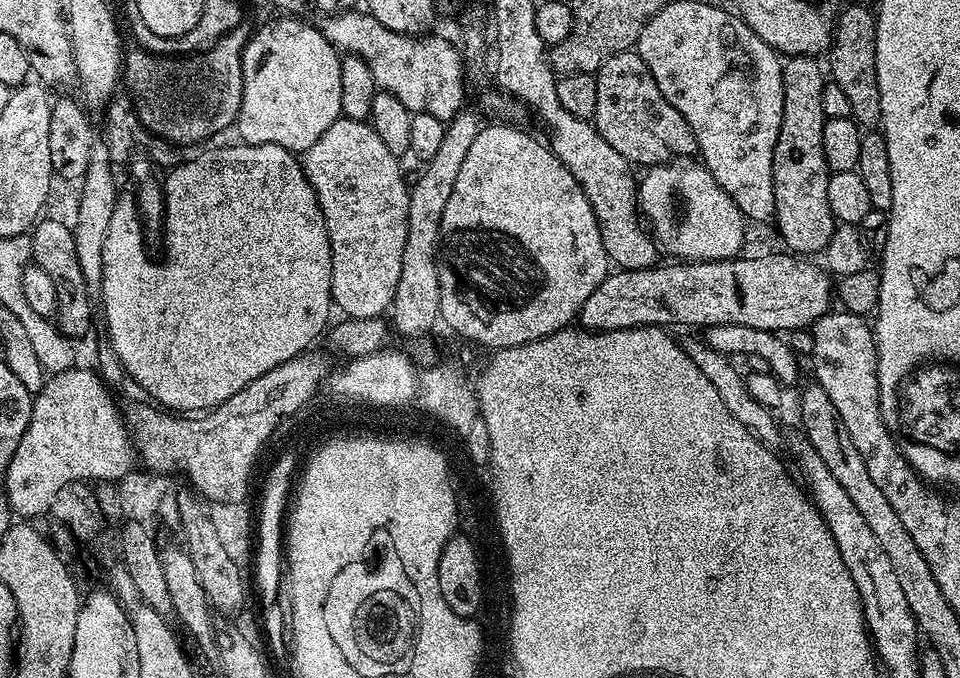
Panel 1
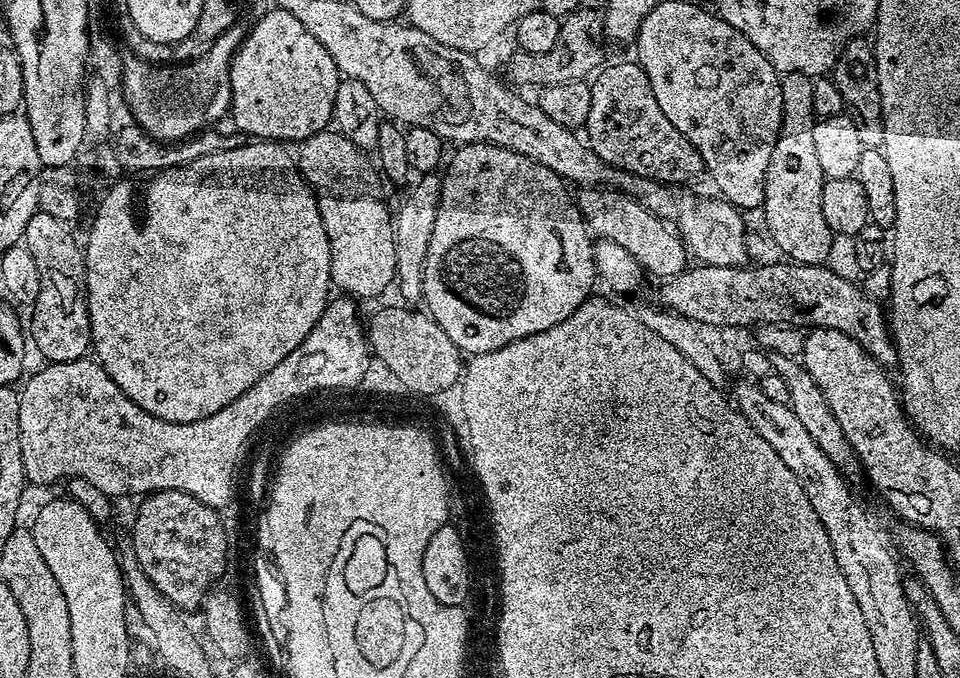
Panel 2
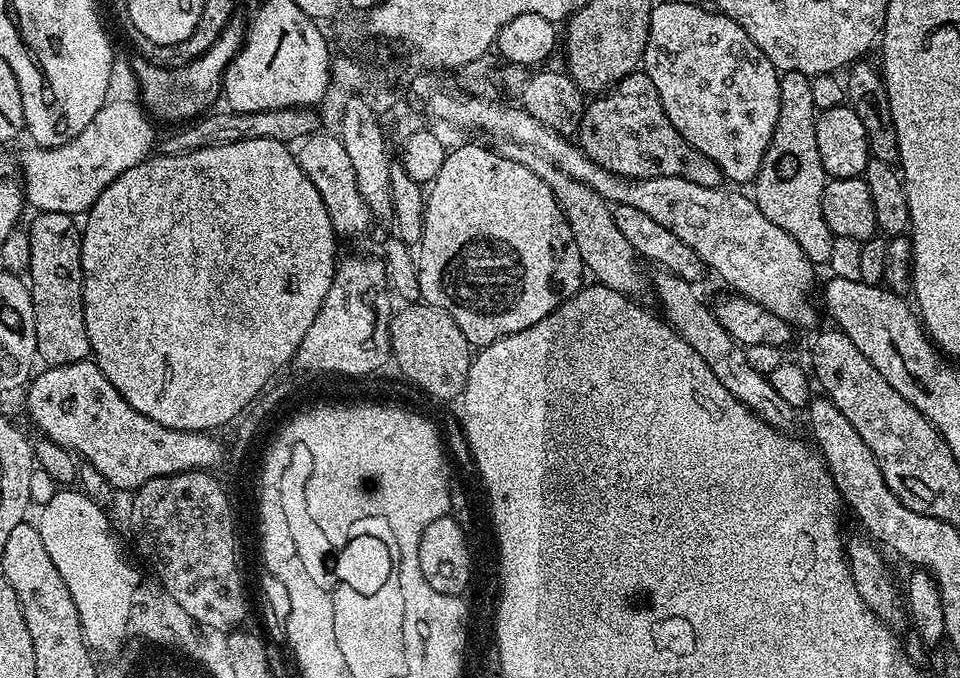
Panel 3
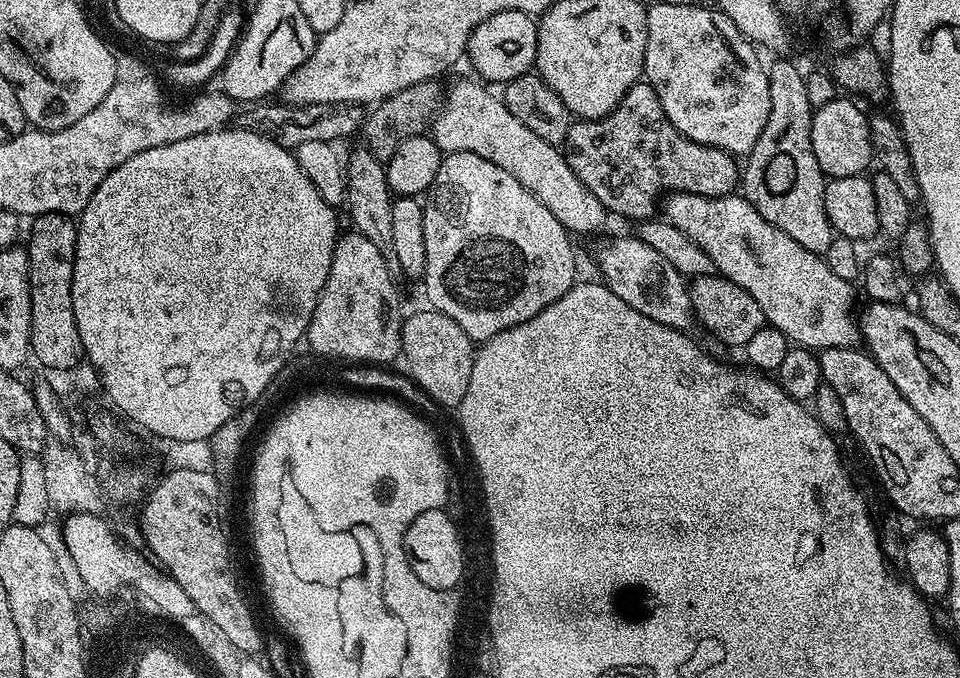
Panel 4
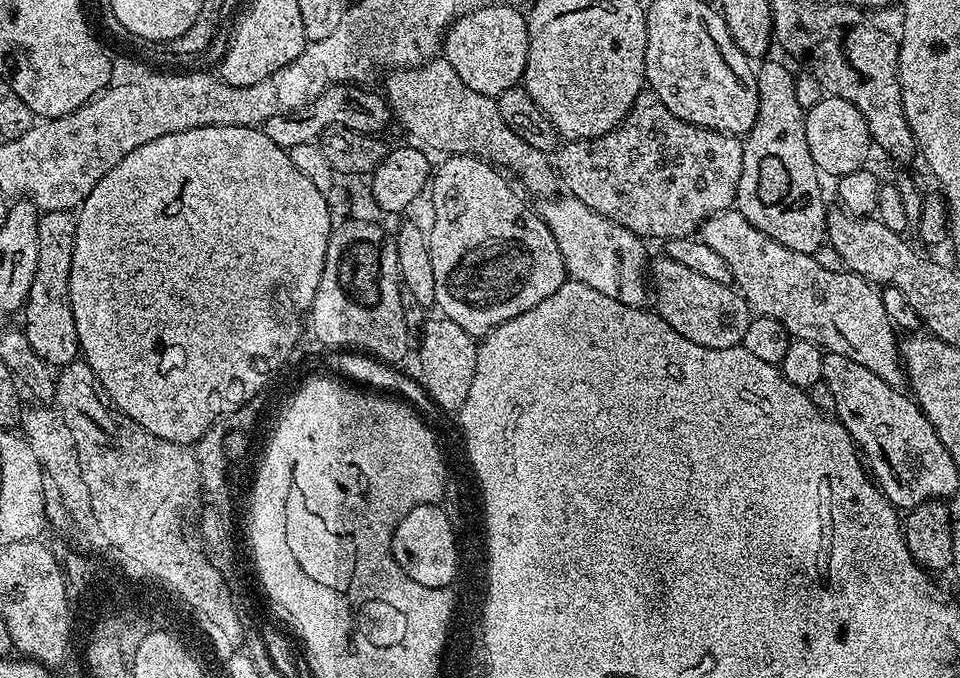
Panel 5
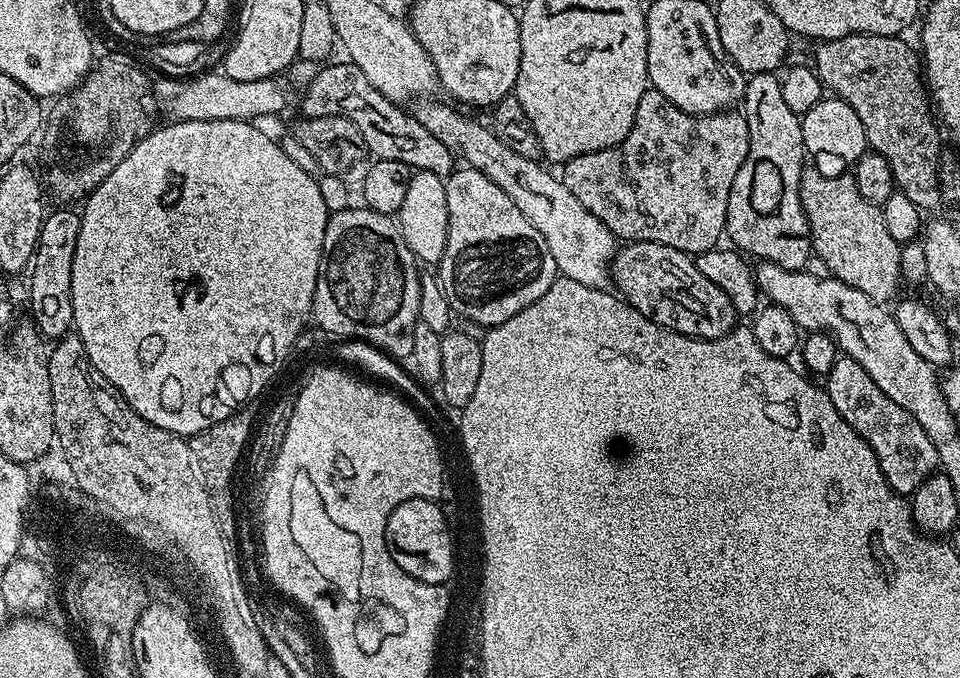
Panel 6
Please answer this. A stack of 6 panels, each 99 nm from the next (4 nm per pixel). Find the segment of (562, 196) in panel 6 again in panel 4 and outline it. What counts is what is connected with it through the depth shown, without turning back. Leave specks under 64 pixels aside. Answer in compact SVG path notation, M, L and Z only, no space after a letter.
M634 234L616 236L609 244L601 246L600 272L610 291L618 294L626 306L634 306L634 310L646 314L646 318L654 318L654 322L662 322L662 326L677 328L679 332L688 332L691 324L693 326L694 315L686 277L674 270L658 250Z

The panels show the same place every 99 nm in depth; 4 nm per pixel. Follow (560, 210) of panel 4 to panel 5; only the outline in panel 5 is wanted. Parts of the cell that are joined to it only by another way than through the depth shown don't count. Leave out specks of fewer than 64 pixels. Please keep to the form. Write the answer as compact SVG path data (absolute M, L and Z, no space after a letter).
M433 58L415 68L397 68L389 71L383 80L382 92L395 123L400 123L417 145L433 153L479 156L513 177L519 176L525 188L540 198L551 197L557 191L558 174L547 153L518 138L502 121L495 99L470 90L448 60Z

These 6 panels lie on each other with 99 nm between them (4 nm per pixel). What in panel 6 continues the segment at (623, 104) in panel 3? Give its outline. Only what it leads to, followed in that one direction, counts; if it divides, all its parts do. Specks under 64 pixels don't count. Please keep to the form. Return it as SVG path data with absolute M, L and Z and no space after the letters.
M649 87L648 91L642 94L642 102L638 102L638 114L634 118L634 126L630 130L630 134L626 134L624 141L613 148L582 154L578 158L568 161L563 165L562 179L570 190L570 194L574 194L574 198L578 198L578 202L582 202L582 206L586 206L586 210L590 210L590 214L594 214L594 218L598 218L598 222L602 222L602 226L606 226L606 230L610 230L617 241L661 243L663 246L672 246L676 250L687 252L689 256L695 258L700 253L709 252L711 248L717 247L721 243L728 222L730 186L734 186L734 178L738 174L738 170L742 170L742 162L746 162L746 154L749 150L750 134L743 111L725 110L712 112L708 116L692 116L688 112L678 110L678 106L674 106L674 102L667 100L656 88Z

